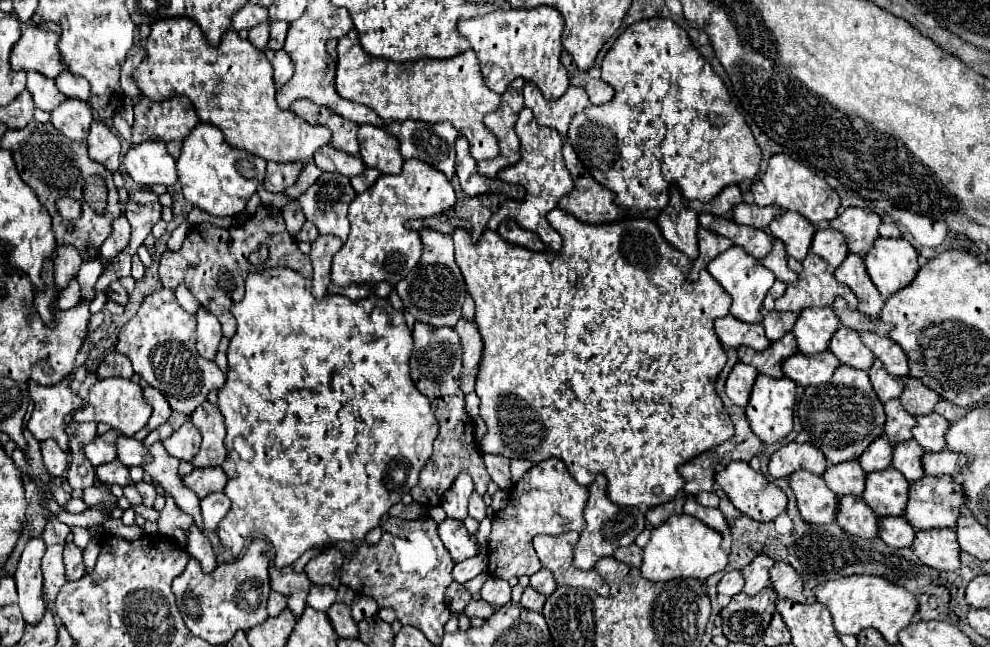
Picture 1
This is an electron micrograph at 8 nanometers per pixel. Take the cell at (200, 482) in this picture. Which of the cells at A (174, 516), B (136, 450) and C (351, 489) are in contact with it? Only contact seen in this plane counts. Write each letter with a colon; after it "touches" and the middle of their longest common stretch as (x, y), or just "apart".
A: apart
B: apart
C: touches (226, 477)

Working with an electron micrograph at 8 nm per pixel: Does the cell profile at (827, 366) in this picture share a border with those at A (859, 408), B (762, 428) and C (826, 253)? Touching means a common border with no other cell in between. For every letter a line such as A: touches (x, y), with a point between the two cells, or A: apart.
A: touches (826, 380)
B: touches (791, 379)
C: apart

